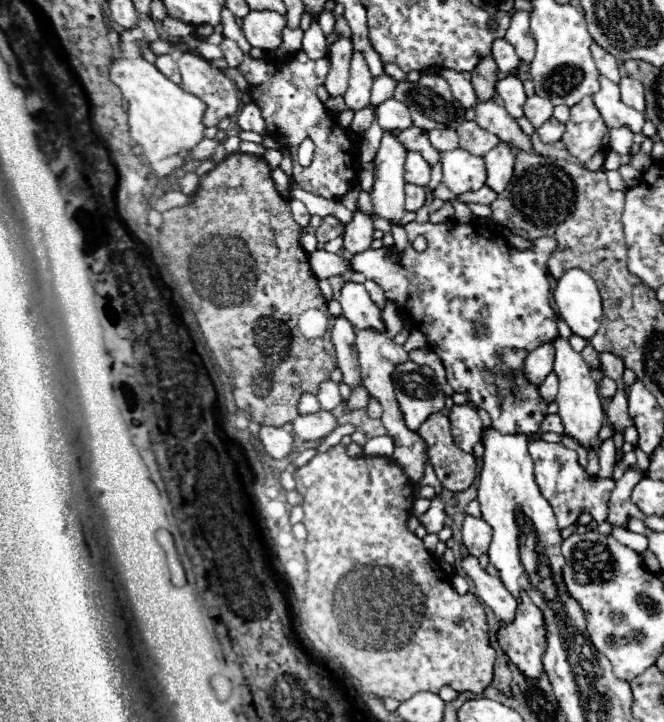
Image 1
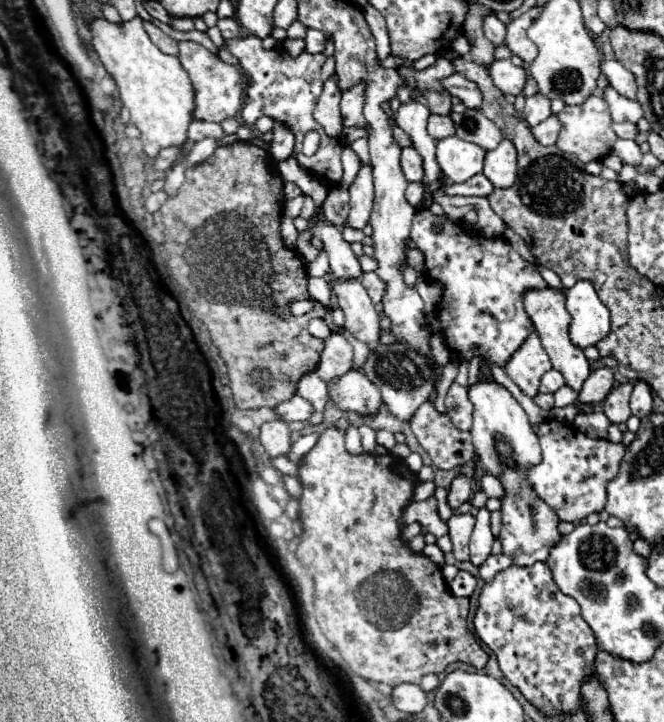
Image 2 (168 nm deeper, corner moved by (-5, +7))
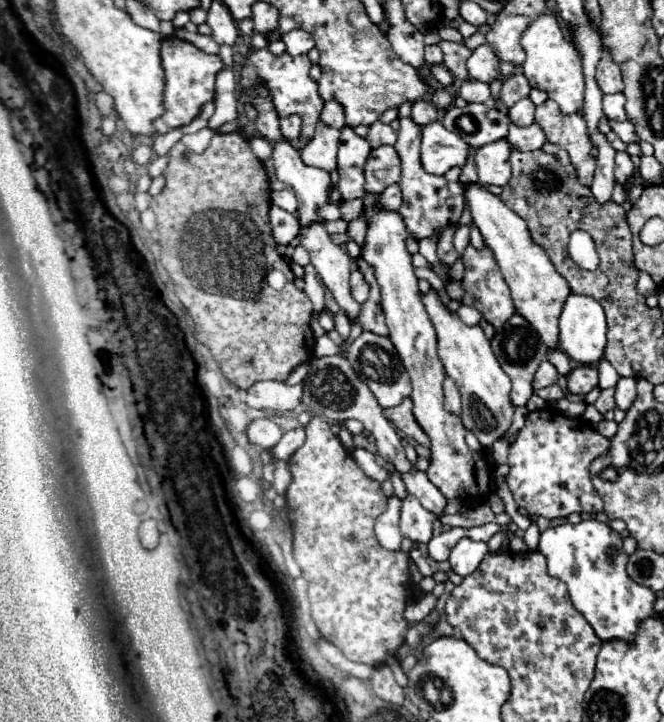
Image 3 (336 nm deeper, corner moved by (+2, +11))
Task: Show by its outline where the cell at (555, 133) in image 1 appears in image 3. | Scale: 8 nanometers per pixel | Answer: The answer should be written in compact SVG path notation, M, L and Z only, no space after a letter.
M533 123L533 125L529 125L529 127L511 125L511 127L509 127L509 135L505 137L505 141L509 143L511 149L535 151L535 149L541 149L547 139L545 139L545 133Z

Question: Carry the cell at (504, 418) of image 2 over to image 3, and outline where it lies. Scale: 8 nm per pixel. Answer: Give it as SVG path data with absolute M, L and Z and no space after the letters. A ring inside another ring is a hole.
M435 289L421 293L421 301L437 331L439 359L443 361L447 375L457 383L457 387L461 391L461 399L463 399L461 419L463 419L465 427L477 435L477 439L483 447L491 447L495 439L505 437L505 433L511 425L511 419L513 419L513 405L509 401L511 381L503 373L501 365L497 363L497 359L491 351L491 343L479 325L475 325L475 327L463 325L459 315L449 311L449 307L441 301L441 297ZM465 341L467 341L467 351L461 351L461 349L465 349Z

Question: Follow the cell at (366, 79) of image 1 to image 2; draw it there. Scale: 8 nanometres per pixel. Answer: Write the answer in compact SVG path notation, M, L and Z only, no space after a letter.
M364 81L342 93L340 111L342 111L346 127L360 127L360 129L366 127L366 121L362 117L362 107L364 107L364 99L366 99L364 93L366 93L366 83Z

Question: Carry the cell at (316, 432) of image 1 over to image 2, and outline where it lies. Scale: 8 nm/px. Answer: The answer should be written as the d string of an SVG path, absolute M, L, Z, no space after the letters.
M294 395L290 401L280 403L280 405L276 407L276 413L278 413L284 421L308 421L308 419L314 415L314 407L312 407L306 399Z

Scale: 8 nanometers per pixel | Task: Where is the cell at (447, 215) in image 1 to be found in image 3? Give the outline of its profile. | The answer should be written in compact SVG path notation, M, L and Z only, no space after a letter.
M375 121L375 125L369 127L367 139L369 139L369 145L375 149L381 145L393 145L397 141L397 133L391 129L391 125Z

